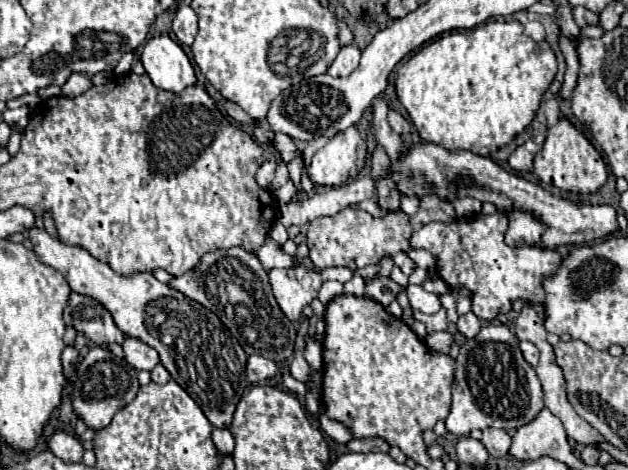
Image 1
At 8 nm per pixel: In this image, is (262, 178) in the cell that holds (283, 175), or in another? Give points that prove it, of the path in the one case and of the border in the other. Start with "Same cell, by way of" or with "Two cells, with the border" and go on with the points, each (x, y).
Two cells, with the border (270, 189), (272, 180), (274, 179), (276, 168), (278, 167), (278, 160)

